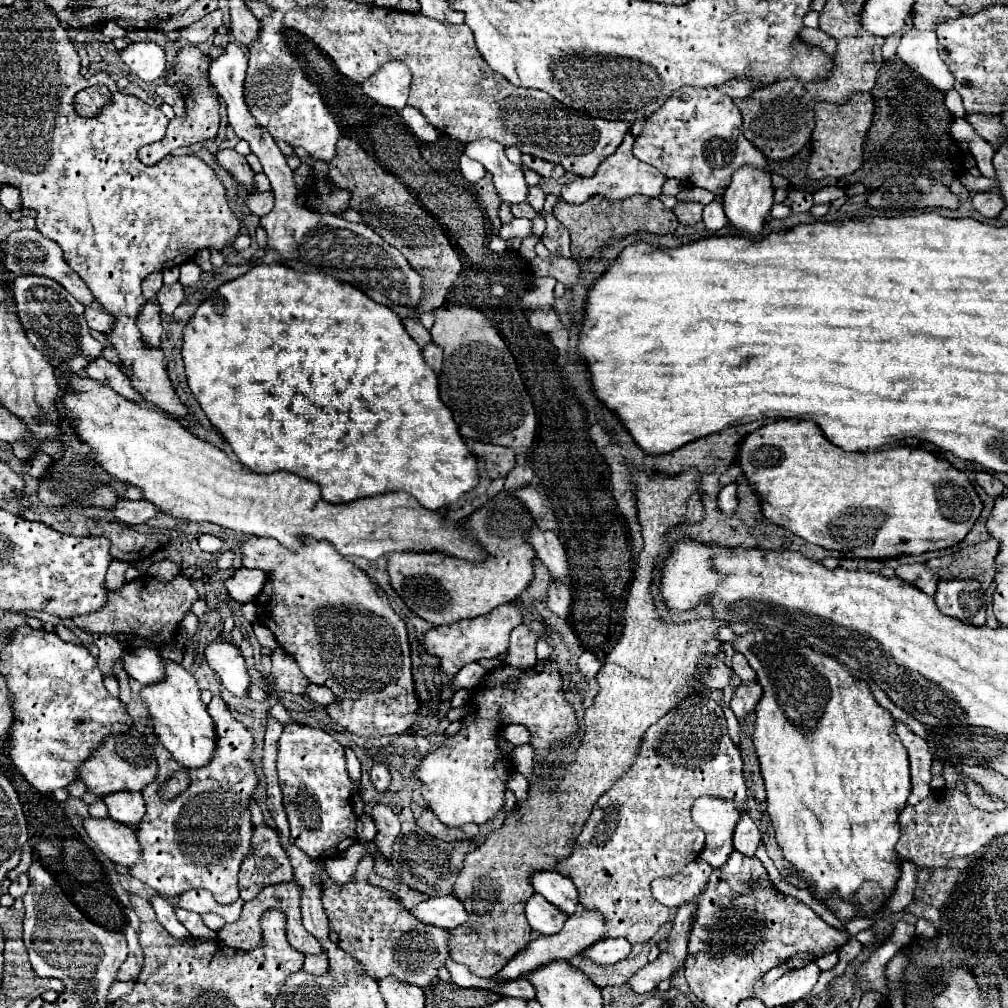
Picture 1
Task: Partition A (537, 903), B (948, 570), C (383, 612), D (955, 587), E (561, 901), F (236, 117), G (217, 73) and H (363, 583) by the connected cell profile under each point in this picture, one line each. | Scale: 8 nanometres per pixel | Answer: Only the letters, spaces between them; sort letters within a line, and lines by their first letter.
A
B
C H
D
E
F G

